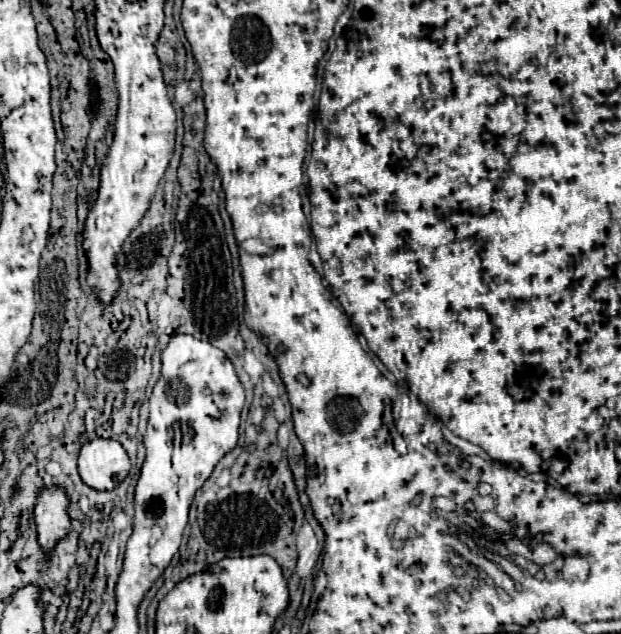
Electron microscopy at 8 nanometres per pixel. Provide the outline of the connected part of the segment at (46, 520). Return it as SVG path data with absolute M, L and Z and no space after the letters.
M62 488L42 490L34 512L38 524L38 542L44 550L52 550L52 546L70 532L66 492Z

